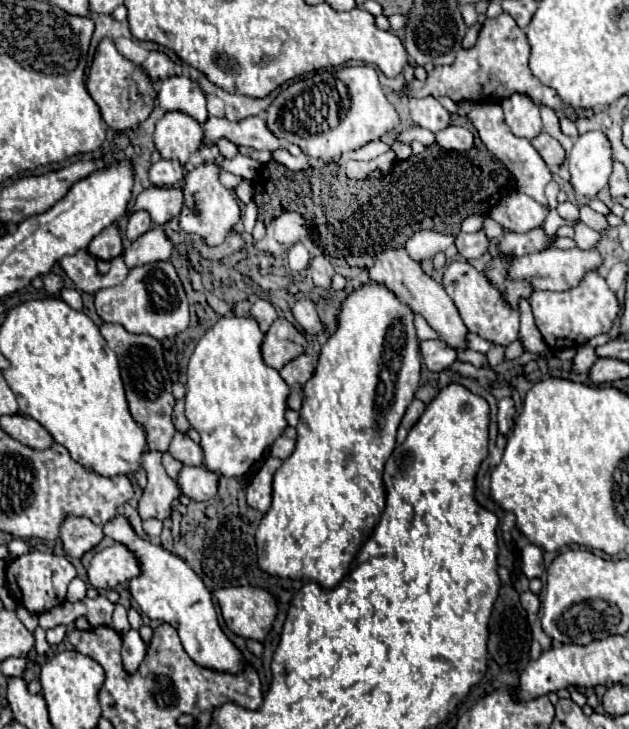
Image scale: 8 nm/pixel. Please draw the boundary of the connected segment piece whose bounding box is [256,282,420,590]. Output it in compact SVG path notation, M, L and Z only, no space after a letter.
M376 282L350 294L338 316L338 330L322 346L316 372L304 386L296 448L274 474L272 506L256 530L256 554L262 572L276 578L312 580L324 590L342 582L384 510L384 464L396 446L396 428L414 398L418 380L420 350L414 312Z

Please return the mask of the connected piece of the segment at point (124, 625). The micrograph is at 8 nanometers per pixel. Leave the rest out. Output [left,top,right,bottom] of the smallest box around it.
[110,604,130,636]

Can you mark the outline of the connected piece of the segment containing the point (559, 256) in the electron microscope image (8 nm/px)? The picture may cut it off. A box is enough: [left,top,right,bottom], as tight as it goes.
[510,248,604,290]

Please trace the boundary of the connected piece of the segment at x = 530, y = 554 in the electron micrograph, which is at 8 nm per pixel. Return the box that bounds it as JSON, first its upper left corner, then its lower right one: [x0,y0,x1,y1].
[522,544,544,578]

